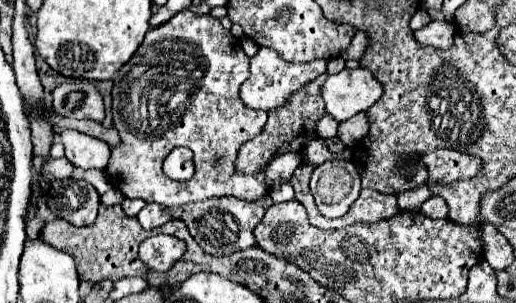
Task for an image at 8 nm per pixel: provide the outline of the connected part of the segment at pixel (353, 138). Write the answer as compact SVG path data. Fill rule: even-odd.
M360 112L358 116L352 116L348 120L344 120L338 128L338 136L340 140L344 140L344 144L348 146L356 146L362 138L368 136L368 128L370 128L370 120L366 112Z

